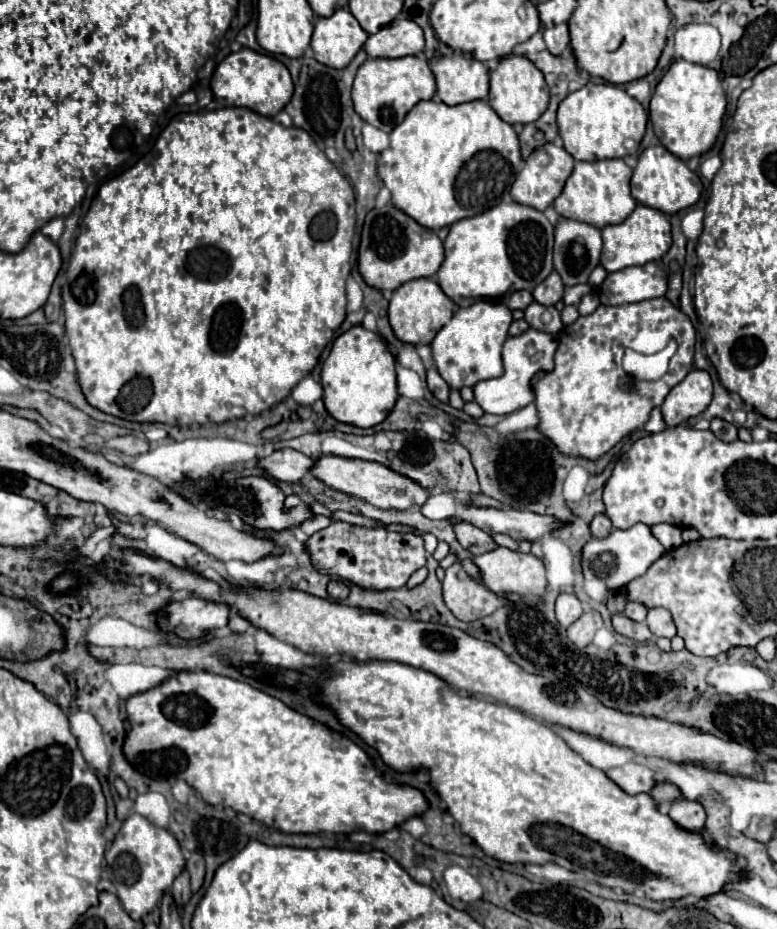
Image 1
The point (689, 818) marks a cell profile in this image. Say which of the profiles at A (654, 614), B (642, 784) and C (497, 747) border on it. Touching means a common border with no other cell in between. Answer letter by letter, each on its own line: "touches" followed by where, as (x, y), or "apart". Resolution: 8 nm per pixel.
A: apart
B: apart
C: touches (679, 825)

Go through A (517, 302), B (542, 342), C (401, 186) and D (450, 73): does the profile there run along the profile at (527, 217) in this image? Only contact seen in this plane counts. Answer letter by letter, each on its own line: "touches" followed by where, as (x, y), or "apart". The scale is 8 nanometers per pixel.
A: touches (519, 290)
B: apart
C: touches (480, 212)
D: apart

